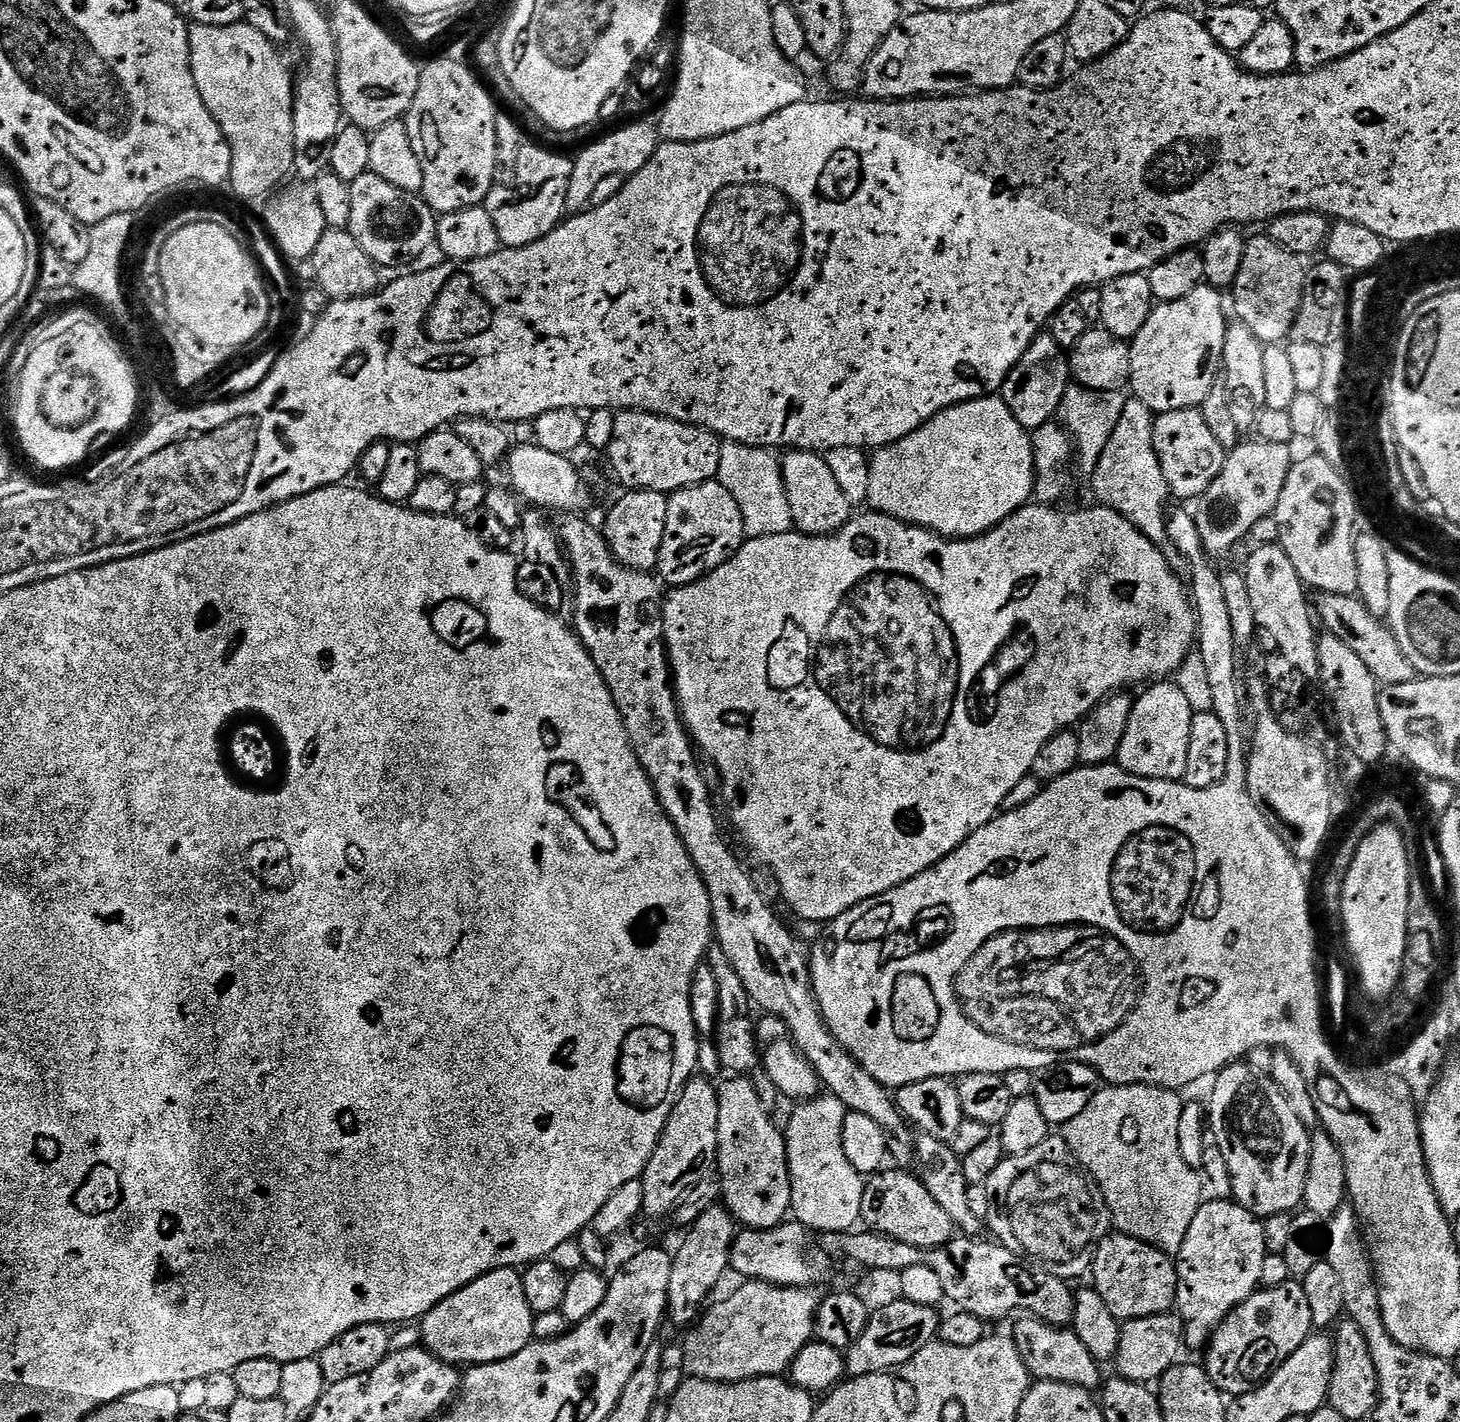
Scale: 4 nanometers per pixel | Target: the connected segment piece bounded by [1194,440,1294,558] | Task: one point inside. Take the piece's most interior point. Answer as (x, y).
(1247, 489)

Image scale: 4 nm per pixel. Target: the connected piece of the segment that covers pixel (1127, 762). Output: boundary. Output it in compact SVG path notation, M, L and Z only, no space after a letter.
M1156 682L1148 687L1143 689L1145 692L1140 697L1135 697L1130 722L1118 746L1115 763L1132 776L1183 781L1193 710L1175 682Z

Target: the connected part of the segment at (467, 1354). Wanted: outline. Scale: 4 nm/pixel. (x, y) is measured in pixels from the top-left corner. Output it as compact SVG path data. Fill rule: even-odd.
M503 1271L479 1276L464 1288L438 1302L419 1321L423 1347L438 1360L453 1366L495 1365L512 1355L514 1342L510 1335L512 1326L512 1292Z

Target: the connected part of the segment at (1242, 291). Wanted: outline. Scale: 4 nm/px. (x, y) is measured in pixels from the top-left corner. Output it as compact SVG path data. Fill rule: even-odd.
M1267 234L1256 236L1253 240L1249 239L1244 245L1244 257L1234 285L1234 293L1236 292L1234 312L1243 322L1246 322L1246 325L1250 326L1254 338L1264 346L1279 345L1292 336L1292 325L1300 315L1300 302L1304 298L1306 287L1306 268L1304 272L1304 268L1300 264L1303 263L1282 246L1278 246Z

